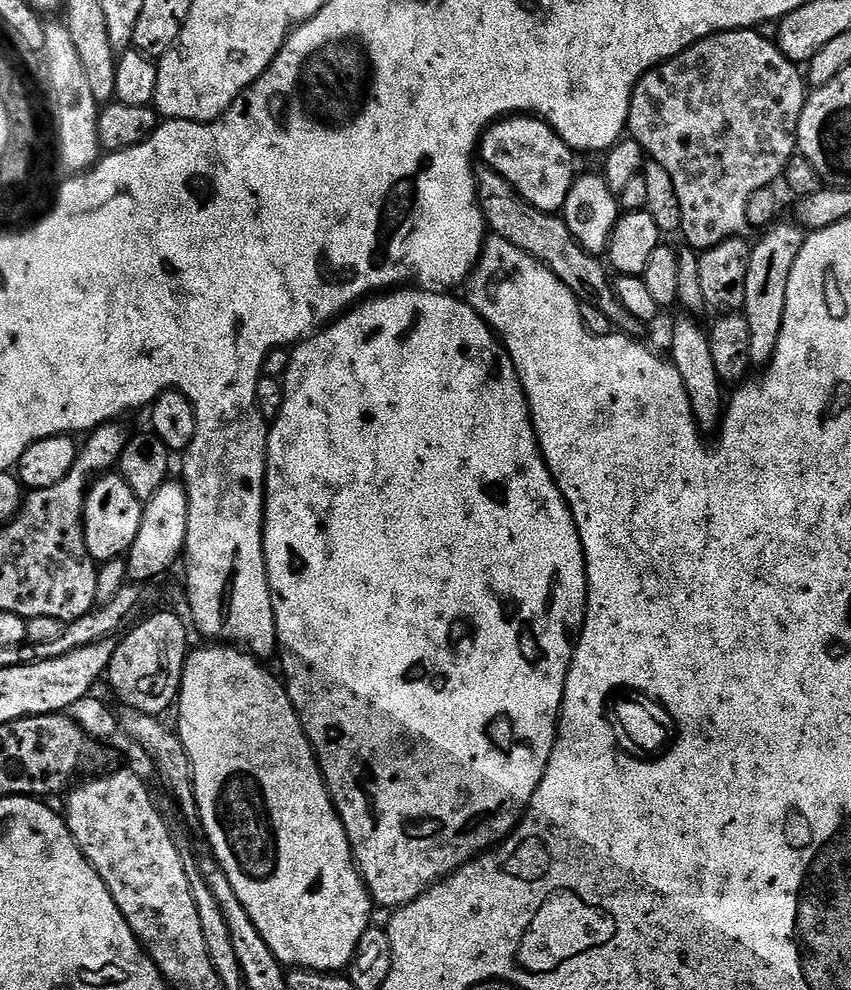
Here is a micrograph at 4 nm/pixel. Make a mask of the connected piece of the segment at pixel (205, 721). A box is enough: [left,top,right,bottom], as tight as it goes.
[174,642,374,973]

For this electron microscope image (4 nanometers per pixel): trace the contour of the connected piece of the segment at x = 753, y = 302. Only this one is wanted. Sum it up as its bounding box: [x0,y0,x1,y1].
[742,222,806,366]

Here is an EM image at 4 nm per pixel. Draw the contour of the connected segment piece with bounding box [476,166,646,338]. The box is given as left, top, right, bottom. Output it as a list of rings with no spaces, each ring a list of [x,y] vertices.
[[[487,166],[476,168],[476,190],[480,197],[480,209],[487,231],[491,235],[506,238],[510,246],[518,246],[518,250],[542,262],[554,274],[554,278],[558,278],[558,282],[565,284],[576,295],[581,304],[598,306],[598,310],[602,310],[602,314],[610,318],[613,329],[619,330],[625,336],[643,337],[645,321],[634,318],[634,314],[630,314],[630,310],[622,306],[605,261],[581,248],[574,234],[570,234],[563,218],[527,204],[516,193],[514,186],[510,186],[510,182],[502,178],[502,174]]]

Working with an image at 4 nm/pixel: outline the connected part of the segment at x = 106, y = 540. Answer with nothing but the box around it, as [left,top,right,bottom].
[84,474,144,562]

